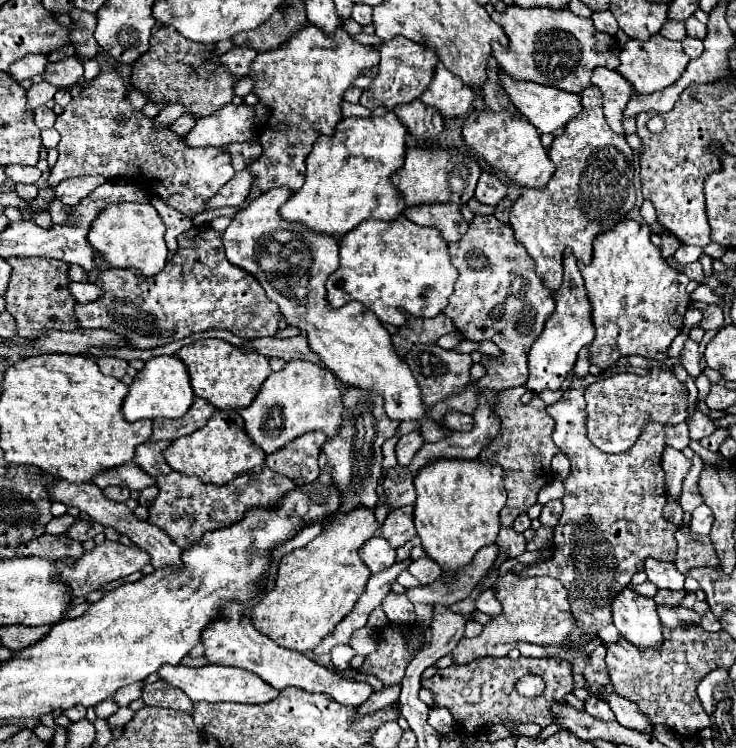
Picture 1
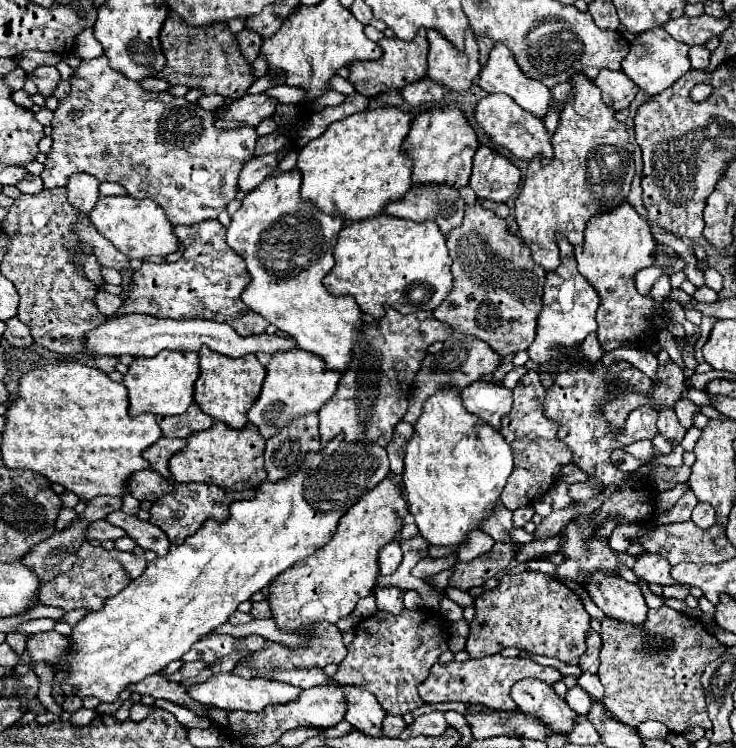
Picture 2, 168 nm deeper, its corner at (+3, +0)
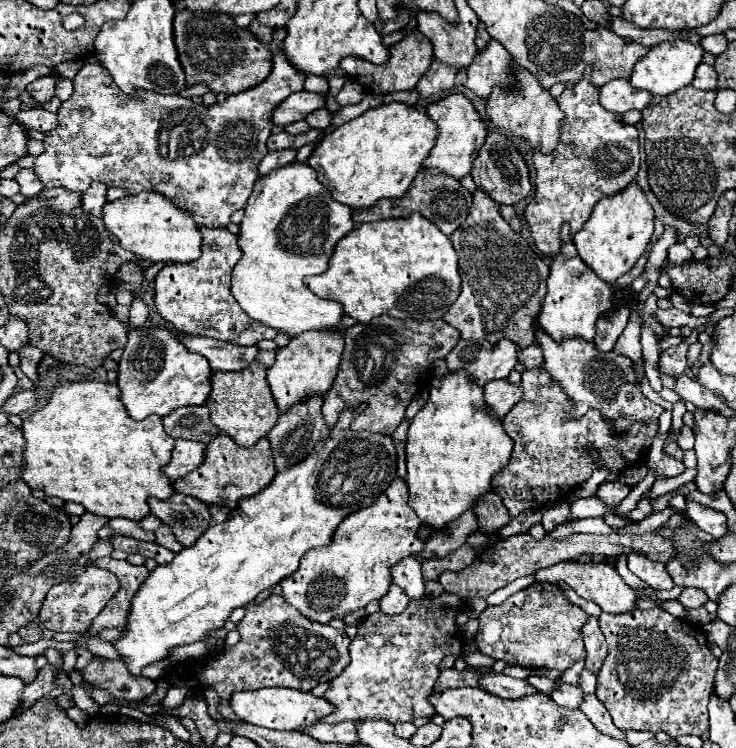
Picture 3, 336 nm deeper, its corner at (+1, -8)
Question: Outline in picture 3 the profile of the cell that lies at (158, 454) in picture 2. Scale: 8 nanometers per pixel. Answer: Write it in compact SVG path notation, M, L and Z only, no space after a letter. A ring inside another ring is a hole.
M176 440L172 460L168 466L164 466L164 474L170 480L182 478L204 462L204 454L206 454L206 444L198 444L194 440Z

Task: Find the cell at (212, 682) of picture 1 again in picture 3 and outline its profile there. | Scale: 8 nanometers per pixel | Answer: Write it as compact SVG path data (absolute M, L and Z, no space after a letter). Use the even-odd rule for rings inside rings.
M260 688L252 692L236 692L230 698L230 706L238 714L238 718L242 718L248 724L270 728L270 730L288 730L288 732L306 730L336 710L328 700L292 688Z

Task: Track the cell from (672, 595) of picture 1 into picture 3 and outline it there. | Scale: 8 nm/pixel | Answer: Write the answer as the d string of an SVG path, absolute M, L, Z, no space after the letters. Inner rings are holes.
M686 588L686 590L680 594L678 600L680 600L682 606L686 606L686 608L700 608L700 606L704 606L704 604L708 602L708 596L706 596L704 590Z

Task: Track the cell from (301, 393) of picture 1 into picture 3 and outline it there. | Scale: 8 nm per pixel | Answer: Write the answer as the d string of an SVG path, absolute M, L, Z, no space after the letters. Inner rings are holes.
M310 330L300 336L294 336L288 346L278 348L276 362L268 368L268 382L274 400L278 404L278 410L284 412L292 404L312 394L324 396L336 380L342 350L344 350L344 340L340 330Z

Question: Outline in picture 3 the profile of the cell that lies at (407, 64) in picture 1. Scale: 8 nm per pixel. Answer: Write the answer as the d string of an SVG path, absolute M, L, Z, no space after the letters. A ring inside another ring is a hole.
M412 30L406 34L404 40L400 40L398 44L394 44L390 48L390 60L382 66L376 66L364 58L354 58L354 56L346 56L346 60L340 62L340 66L344 68L344 72L356 80L368 94L388 94L388 92L398 92L398 90L412 90L418 80L424 76L424 72L430 68L432 64L432 42L420 34L418 30Z

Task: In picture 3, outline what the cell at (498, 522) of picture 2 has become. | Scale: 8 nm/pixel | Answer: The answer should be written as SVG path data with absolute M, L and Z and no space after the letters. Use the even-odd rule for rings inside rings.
M488 492L488 496L482 496L480 500L476 500L472 510L480 520L480 532L486 532L486 534L498 532L510 520L508 510L504 508L500 496L494 492Z

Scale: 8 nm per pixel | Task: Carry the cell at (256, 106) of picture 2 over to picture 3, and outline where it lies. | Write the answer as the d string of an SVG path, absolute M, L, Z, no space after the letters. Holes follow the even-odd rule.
M294 92L292 96L288 96L276 110L274 110L274 124L292 124L298 120L304 120L312 110L320 110L322 106L326 106L326 94L316 94L316 92Z

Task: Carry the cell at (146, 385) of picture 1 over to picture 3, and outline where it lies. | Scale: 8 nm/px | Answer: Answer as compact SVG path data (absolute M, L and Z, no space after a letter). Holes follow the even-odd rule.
M142 326L128 332L124 354L118 362L118 388L124 408L134 420L144 420L150 414L166 416L180 406L204 404L212 386L212 368L208 360L190 352L178 336L166 326Z

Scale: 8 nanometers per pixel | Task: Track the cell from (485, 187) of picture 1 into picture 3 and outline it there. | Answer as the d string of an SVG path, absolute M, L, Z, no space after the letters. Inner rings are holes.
M490 132L486 136L484 146L480 148L474 164L472 164L472 176L478 188L482 188L496 204L516 204L518 200L526 198L532 190L530 184L530 172L522 158L522 154L516 150L516 146L500 132Z

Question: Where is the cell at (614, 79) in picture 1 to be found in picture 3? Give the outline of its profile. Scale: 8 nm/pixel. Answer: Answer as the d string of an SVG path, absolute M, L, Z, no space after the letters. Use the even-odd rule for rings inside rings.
M612 80L600 88L600 104L610 110L624 114L628 110L644 110L652 102L652 94L648 90L636 90L628 80Z

